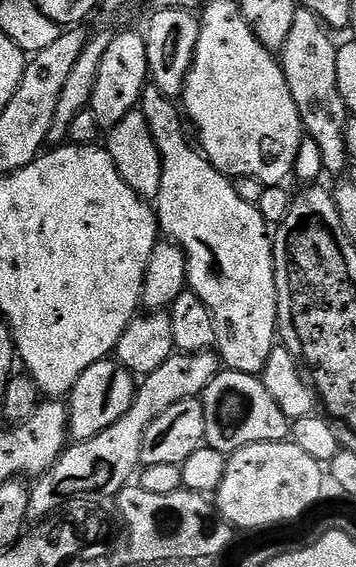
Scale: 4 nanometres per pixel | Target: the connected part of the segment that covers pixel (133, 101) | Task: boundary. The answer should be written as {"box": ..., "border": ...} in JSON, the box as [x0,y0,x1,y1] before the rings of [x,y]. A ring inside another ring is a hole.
{"box":[89,32,150,129],"border":[[[121,32],[114,35],[107,46],[107,54],[103,54],[103,62],[99,62],[99,74],[95,82],[93,97],[89,103],[98,129],[114,128],[123,117],[140,105],[141,91],[150,79],[147,62],[147,46],[144,35],[137,32]]]}

